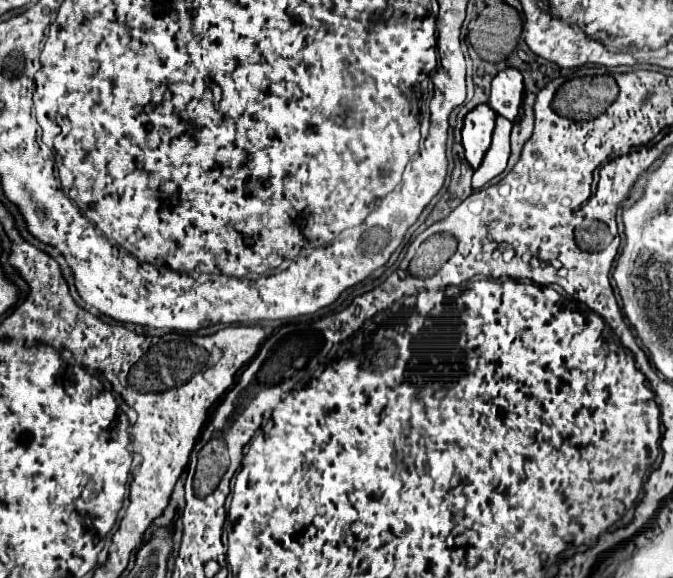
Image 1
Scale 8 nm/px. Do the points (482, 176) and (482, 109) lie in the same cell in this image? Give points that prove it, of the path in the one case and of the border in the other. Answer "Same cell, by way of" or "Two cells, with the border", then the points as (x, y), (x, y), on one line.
Two cells, with the border (475, 169), (479, 168), (487, 150), (490, 148), (498, 115)

